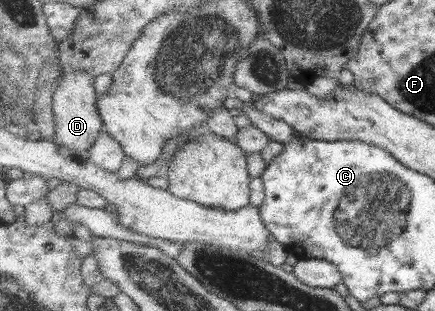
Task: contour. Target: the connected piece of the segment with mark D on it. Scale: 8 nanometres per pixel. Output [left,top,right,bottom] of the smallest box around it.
[49,70,105,151]

